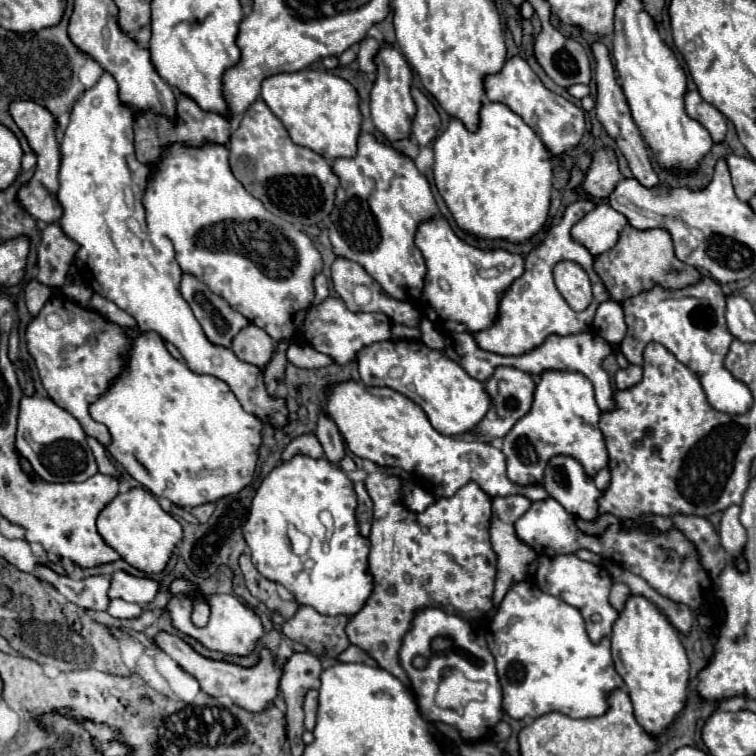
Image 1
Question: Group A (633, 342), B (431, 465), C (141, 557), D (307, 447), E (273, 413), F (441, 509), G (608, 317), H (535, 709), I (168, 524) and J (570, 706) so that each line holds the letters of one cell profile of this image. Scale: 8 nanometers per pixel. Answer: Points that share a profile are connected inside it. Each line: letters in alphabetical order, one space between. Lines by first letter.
A
B
C I
D
E
F
G
H J

